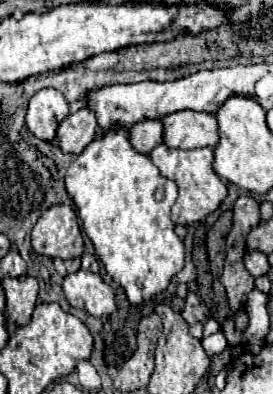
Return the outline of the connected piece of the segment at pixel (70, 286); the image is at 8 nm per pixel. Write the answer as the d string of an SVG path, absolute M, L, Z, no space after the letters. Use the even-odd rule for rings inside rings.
M78 270L74 274L68 274L62 288L70 306L82 308L96 318L108 316L116 310L112 286L90 270Z

